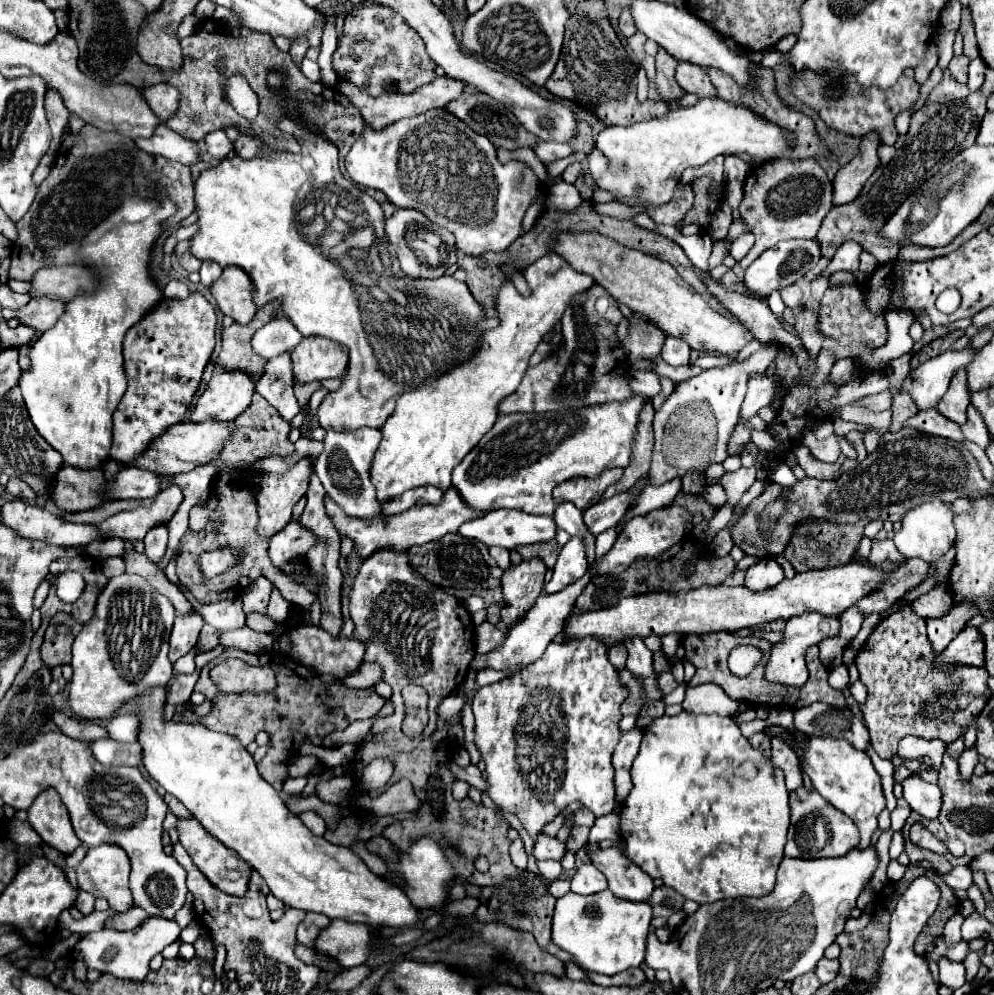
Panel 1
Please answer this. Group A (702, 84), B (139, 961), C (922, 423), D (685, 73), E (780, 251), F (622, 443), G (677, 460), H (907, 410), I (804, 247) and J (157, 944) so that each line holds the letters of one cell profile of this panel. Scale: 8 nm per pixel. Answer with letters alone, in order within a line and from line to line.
A D
B J
C
E I
F
G
H

